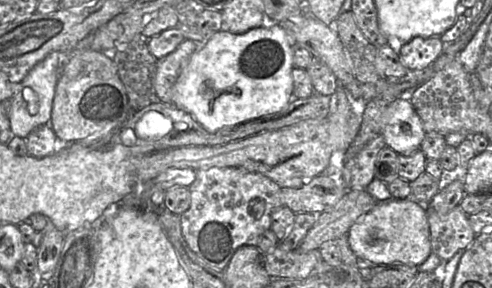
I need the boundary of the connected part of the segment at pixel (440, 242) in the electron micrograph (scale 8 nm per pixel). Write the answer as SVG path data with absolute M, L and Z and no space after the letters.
M460 204L447 214L438 214L432 208L426 207L427 219L430 229L431 250L442 261L449 261L460 249L466 249L476 238L471 228L468 215Z

